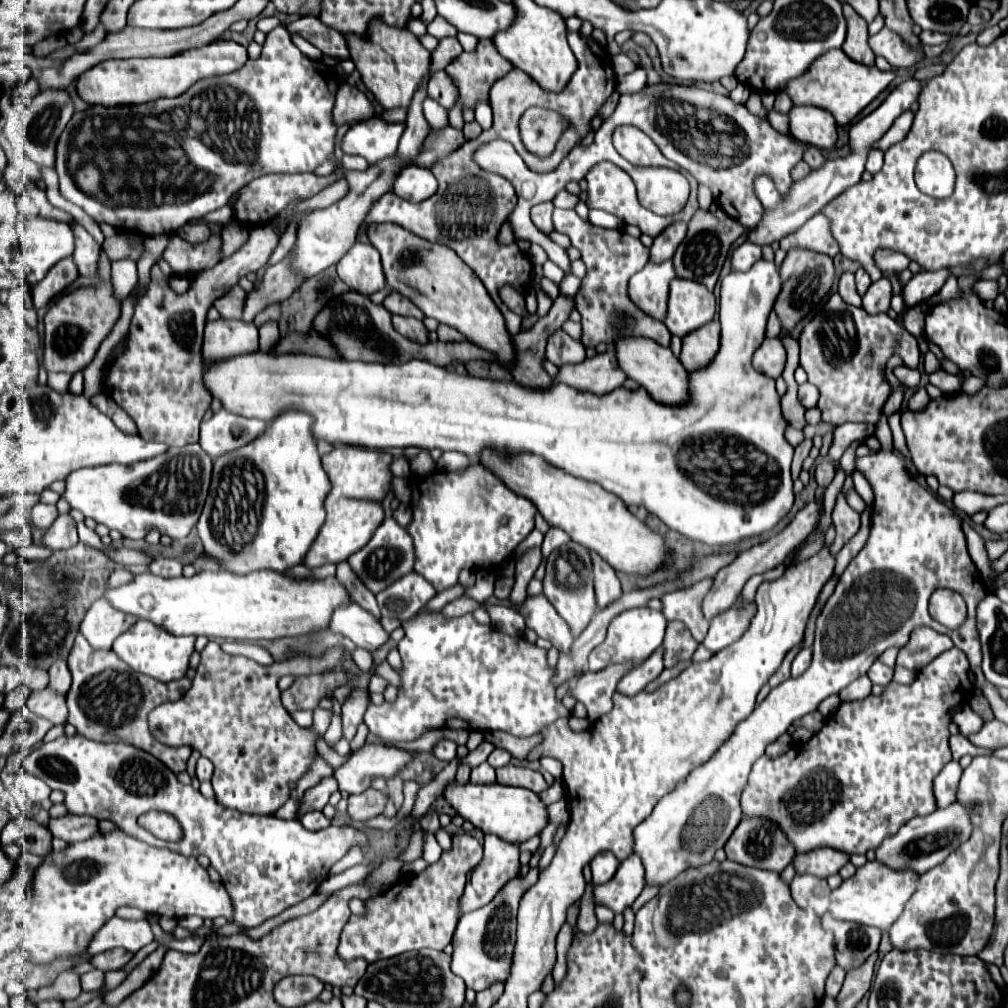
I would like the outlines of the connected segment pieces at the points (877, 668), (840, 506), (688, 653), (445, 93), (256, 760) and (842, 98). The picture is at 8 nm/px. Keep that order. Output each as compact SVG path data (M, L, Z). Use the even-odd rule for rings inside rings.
M876 660L876 664L872 664L872 668L868 672L868 678L872 680L872 684L886 686L892 680L892 668L888 668L888 666L884 666L882 662Z
M842 490L836 496L836 504L832 510L832 522L836 526L836 538L830 550L832 554L838 554L840 548L860 530L860 514L848 506Z
M668 622L662 646L664 646L664 666L670 668L680 660L690 660L698 642L692 640L692 634L684 624Z
M436 72L430 82L428 82L428 96L434 98L440 106L444 108L452 108L452 104L456 102L456 86L452 84L452 80L448 78L448 74Z
M208 642L192 688L178 702L150 712L150 732L172 748L188 744L214 764L212 786L218 804L244 814L272 814L288 800L290 782L296 782L310 768L316 754L314 740L324 736L332 718L330 710L316 708L312 728L300 728L280 702L278 680L284 674L324 672L342 662L344 654L342 646L332 646L318 658L298 656L260 666L244 656L222 652L218 642Z
M830 50L822 54L802 76L790 80L784 92L792 98L796 106L808 104L828 110L840 126L850 124L890 82L894 72L882 72L876 66L864 66L850 60L842 50Z

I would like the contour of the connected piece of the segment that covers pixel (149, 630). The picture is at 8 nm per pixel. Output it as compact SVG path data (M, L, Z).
M138 620L128 632L124 632L124 634L120 634L120 638L116 638L112 650L132 670L142 672L146 676L152 676L160 682L172 682L172 680L186 676L190 656L194 652L194 640L196 640L196 636L174 636L148 620Z

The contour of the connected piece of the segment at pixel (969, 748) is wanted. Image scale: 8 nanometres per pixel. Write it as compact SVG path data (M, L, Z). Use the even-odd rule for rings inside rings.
M955 734L950 736L950 752L952 754L952 760L960 760L964 754L970 754L970 756L978 756L978 754L992 754L992 750L986 750L986 748L976 748L974 744L970 744L962 734Z

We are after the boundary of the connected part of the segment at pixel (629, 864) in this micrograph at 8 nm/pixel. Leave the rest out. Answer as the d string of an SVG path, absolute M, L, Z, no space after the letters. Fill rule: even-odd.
M630 854L628 860L620 864L618 872L608 884L594 888L594 900L604 906L610 906L614 912L622 912L628 904L638 898L644 886L644 864L638 854Z

